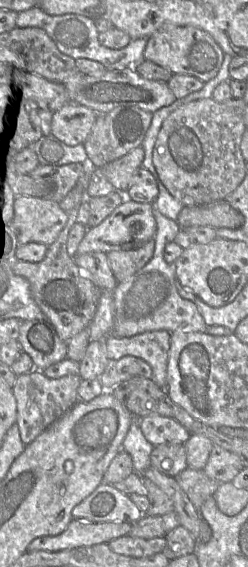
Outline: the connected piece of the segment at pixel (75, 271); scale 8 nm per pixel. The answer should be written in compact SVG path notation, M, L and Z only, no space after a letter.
M90 164L84 165L84 171L76 186L60 202L60 207L67 213L67 223L59 233L57 239L47 248L45 258L40 262L17 261L17 267L22 275L29 280L31 295L45 316L63 341L68 341L76 334L86 329L97 309L100 290L78 267L74 259L68 254L66 243L71 227L77 222L77 208L88 197L85 188L92 169Z

